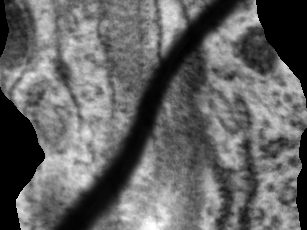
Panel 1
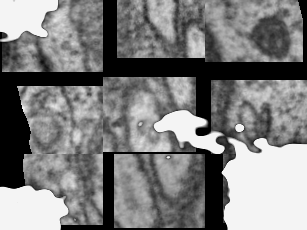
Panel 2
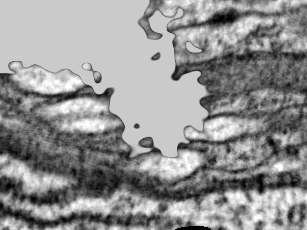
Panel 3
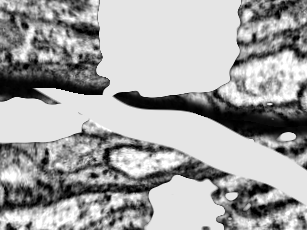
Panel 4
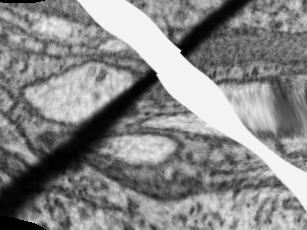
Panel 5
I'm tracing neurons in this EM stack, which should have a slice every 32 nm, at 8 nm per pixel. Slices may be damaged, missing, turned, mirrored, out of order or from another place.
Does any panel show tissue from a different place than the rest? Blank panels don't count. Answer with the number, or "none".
none

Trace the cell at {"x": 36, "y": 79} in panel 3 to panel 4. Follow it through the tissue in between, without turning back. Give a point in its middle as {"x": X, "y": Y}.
{"x": 278, "y": 81}

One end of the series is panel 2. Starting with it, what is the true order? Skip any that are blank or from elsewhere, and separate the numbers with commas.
2, 1, 5, 3, 4

